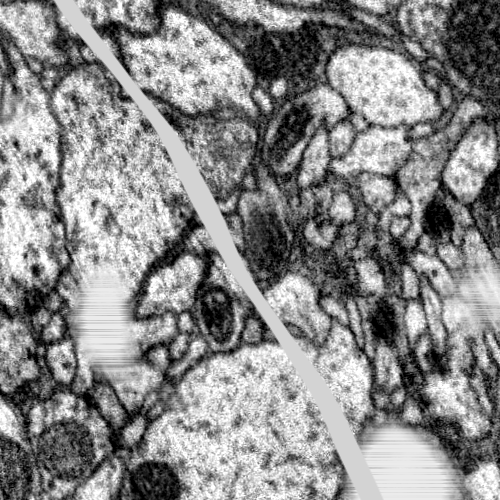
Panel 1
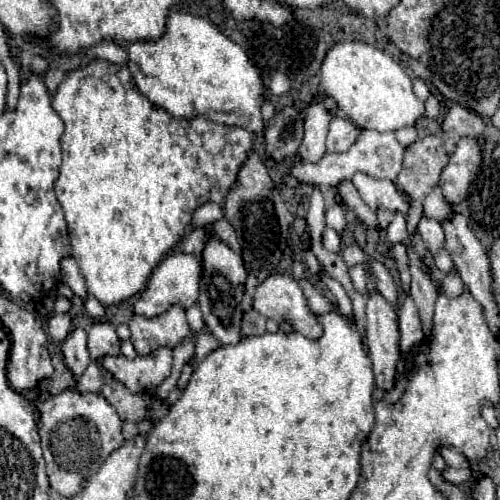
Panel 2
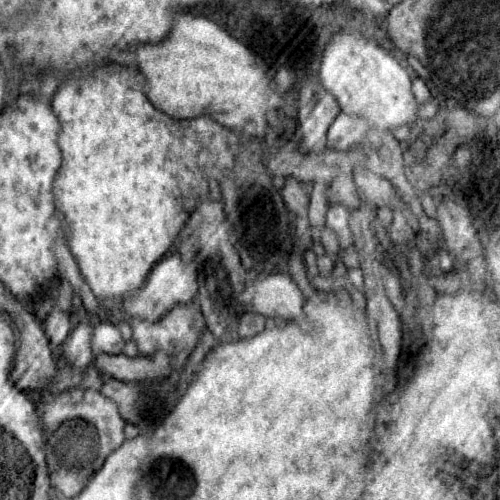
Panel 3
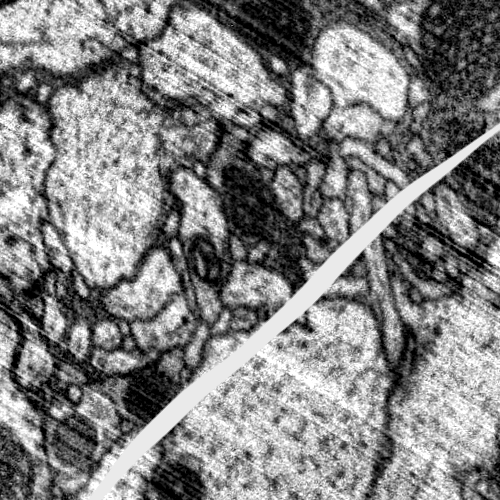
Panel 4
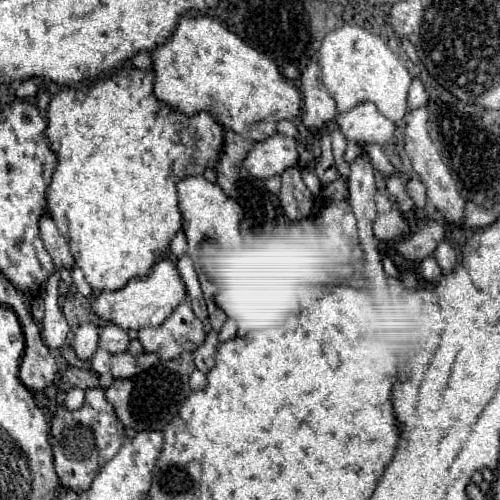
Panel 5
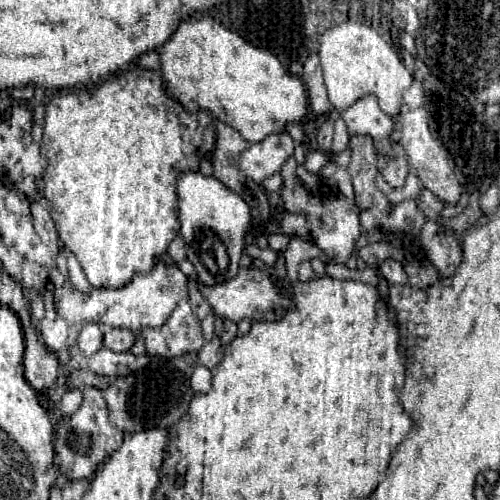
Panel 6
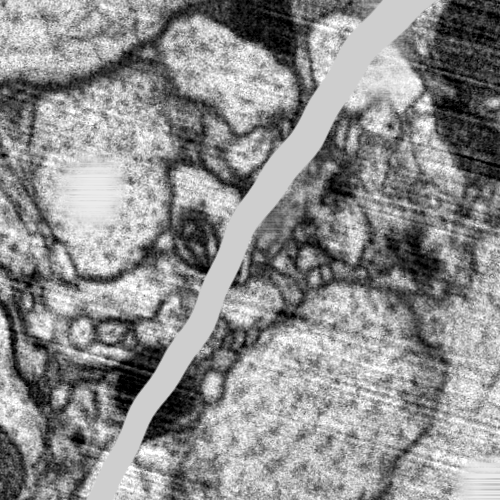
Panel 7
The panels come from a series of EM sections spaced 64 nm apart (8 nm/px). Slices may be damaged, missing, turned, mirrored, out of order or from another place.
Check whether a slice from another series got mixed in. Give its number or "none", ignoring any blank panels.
none

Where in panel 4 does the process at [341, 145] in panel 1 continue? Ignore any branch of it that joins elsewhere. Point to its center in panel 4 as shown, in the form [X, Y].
[361, 122]

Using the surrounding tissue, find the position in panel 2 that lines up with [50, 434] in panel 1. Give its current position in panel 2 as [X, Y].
[57, 430]

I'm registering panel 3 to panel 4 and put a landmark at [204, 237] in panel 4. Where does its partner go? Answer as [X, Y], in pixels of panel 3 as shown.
[215, 249]

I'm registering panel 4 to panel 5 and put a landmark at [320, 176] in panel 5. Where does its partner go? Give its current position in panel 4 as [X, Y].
[314, 169]

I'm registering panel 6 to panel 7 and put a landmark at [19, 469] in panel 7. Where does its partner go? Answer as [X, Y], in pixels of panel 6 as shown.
[28, 476]

